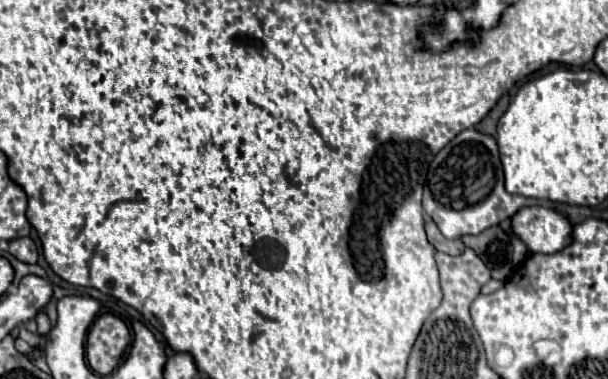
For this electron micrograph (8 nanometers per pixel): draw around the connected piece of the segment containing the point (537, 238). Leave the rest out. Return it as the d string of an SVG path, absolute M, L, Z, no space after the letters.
M544 206L520 208L512 216L510 226L530 252L542 254L560 252L570 242L572 232L572 224L566 220L566 216Z

